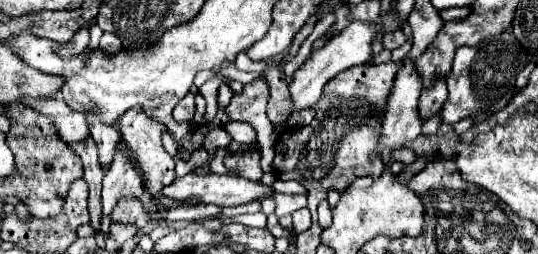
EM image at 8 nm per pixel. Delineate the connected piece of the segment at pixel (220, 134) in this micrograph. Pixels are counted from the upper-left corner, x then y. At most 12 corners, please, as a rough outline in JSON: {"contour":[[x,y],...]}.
{"contour":[[223,127],[207,133],[203,147],[209,159],[215,157],[219,147],[231,143]]}

